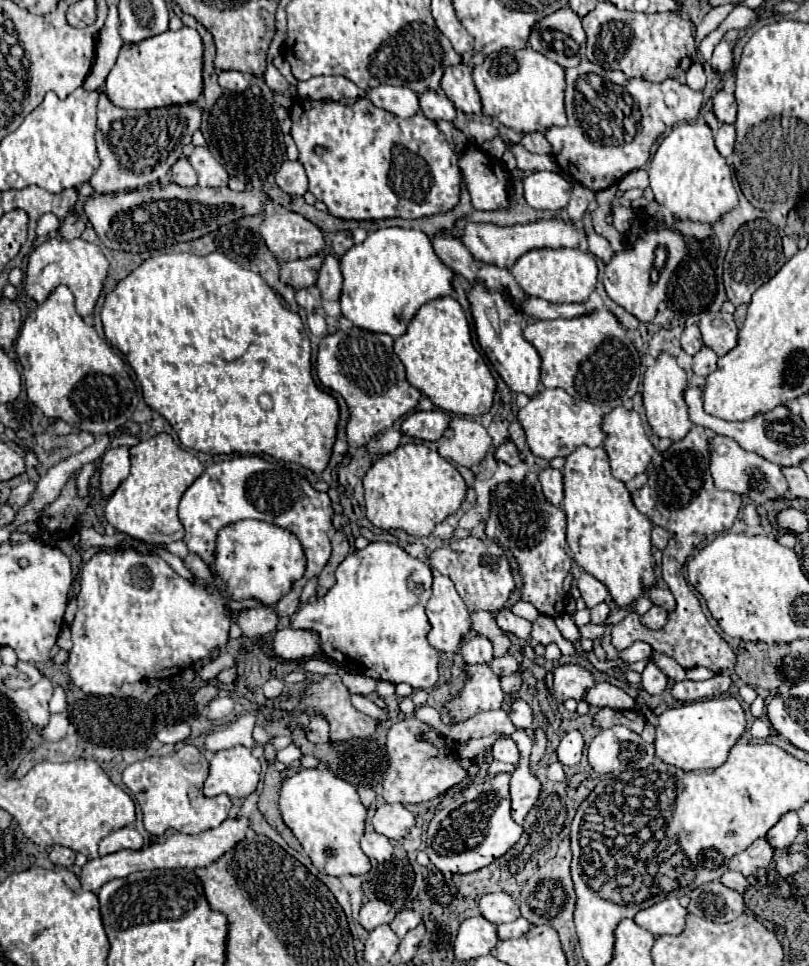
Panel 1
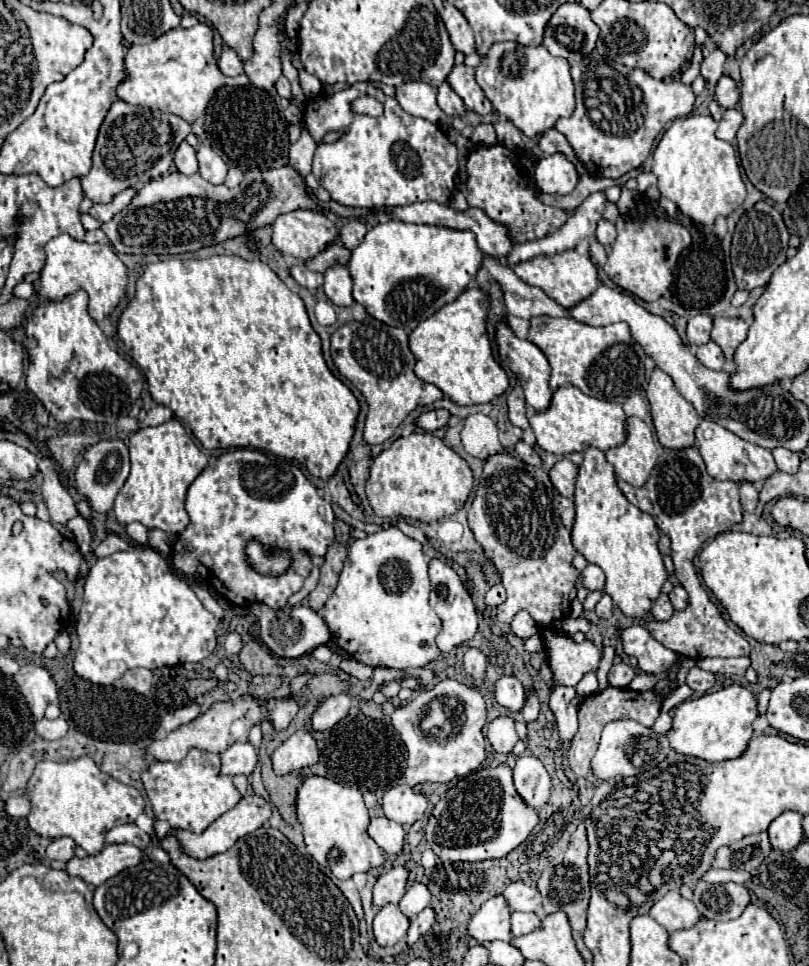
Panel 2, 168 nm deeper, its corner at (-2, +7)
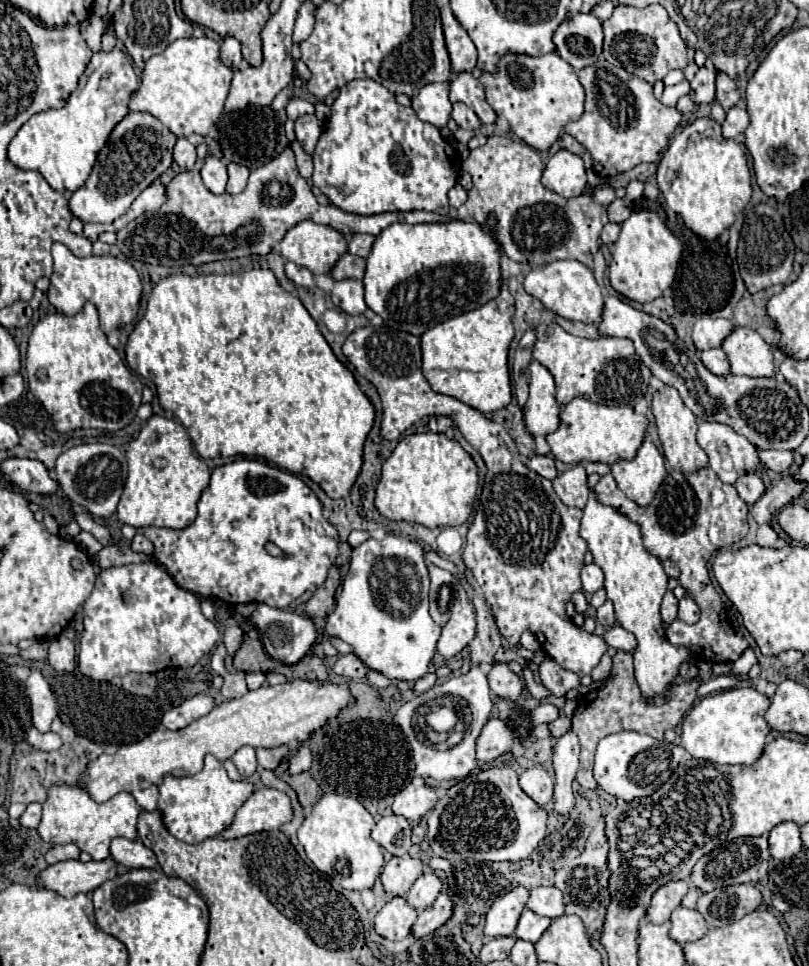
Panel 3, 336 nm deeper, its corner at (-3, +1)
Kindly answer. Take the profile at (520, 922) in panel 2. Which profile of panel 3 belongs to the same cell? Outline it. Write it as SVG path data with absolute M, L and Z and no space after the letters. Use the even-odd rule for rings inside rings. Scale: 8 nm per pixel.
M524 909L524 913L522 913L522 917L520 917L520 923L518 923L514 935L516 935L518 939L536 943L536 941L542 937L542 933L550 927L550 921L552 921L550 917L538 917L534 911Z

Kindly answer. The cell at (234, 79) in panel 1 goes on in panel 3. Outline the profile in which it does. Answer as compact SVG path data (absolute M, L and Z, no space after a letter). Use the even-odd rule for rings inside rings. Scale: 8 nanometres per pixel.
M226 37L224 43L220 45L220 59L230 65L232 69L238 69L238 65L242 63L242 55L240 55L240 41L234 37Z

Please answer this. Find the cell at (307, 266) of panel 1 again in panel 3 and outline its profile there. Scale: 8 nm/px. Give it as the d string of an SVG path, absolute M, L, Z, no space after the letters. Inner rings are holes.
M344 253L338 263L332 269L332 277L334 279L362 279L366 271L366 259L364 257L356 257L352 253Z

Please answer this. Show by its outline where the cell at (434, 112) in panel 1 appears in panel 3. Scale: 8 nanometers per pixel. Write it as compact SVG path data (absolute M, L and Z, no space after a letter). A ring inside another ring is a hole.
M454 103L454 111L452 111L452 119L462 127L462 129L480 129L482 121L478 119L478 115L464 103Z

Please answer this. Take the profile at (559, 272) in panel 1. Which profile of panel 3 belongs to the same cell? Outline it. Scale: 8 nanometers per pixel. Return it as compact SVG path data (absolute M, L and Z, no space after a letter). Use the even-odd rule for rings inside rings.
M554 261L544 267L532 269L524 279L524 289L532 297L540 299L544 307L556 313L558 317L594 325L602 321L602 305L604 305L602 287L596 283L594 273L580 261Z

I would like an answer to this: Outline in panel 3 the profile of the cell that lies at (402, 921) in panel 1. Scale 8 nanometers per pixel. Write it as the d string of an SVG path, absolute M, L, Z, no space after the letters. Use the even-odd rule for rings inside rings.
M428 869L410 887L410 891L406 895L406 901L412 907L416 907L418 911L422 911L422 909L426 909L438 897L440 891L442 891L442 879L432 869Z

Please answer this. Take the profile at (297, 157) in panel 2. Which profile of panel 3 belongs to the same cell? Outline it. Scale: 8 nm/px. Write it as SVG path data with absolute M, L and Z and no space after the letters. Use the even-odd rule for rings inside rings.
M300 115L296 119L296 139L298 143L302 143L306 153L314 153L320 133L322 133L322 121L318 121L316 115Z

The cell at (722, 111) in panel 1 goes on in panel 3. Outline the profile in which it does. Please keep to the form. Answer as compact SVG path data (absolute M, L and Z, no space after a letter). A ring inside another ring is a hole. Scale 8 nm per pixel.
M726 73L716 75L716 101L724 107L724 111L728 111L740 101L740 91Z

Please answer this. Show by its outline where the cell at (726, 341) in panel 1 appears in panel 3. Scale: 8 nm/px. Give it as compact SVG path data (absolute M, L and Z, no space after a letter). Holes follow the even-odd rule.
M736 327L722 343L722 349L730 359L732 375L774 377L772 349L756 331Z

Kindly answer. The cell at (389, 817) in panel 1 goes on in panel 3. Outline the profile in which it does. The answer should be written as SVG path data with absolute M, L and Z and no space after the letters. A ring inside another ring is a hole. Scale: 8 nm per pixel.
M412 781L394 797L392 811L396 815L406 817L408 821L418 821L430 809L434 809L436 803L438 803L438 797L434 787L428 787L422 781Z

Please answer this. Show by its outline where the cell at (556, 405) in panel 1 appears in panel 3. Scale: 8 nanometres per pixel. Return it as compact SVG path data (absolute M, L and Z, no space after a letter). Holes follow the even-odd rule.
M574 399L572 403L562 407L560 413L560 427L556 433L546 437L552 455L564 463L588 463L588 461L602 461L614 465L614 461L634 459L636 451L640 449L648 429L648 419L636 413L632 407L608 407L598 405L588 399Z

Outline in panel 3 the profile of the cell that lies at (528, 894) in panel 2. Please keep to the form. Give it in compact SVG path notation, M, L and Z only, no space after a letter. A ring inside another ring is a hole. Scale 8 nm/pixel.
M536 887L530 891L530 899L526 903L538 915L546 917L562 917L564 915L564 897L558 887Z

